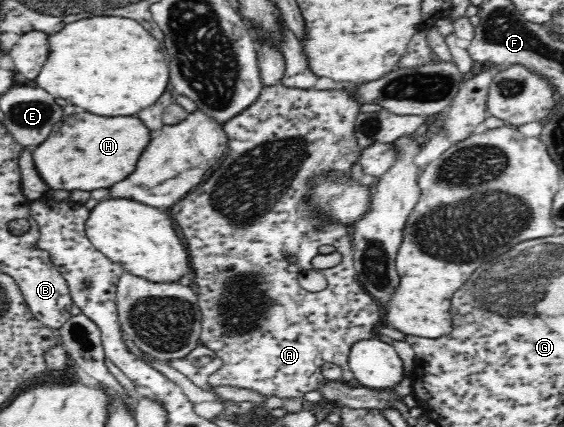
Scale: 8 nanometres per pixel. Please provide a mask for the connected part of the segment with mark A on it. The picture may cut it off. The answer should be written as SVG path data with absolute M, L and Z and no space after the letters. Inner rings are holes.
M278 82L274 84L274 86L263 86L261 91L261 96L258 96L258 99L254 101L252 106L248 106L248 109L242 110L241 114L234 116L234 118L230 118L228 122L223 124L224 130L228 133L229 137L229 150L226 152L226 155L220 160L218 165L209 173L206 177L206 180L200 184L198 187L194 188L194 190L190 191L190 194L187 194L181 201L178 201L178 206L180 206L180 212L176 212L176 214L172 214L171 218L173 223L176 225L177 228L180 228L182 231L181 234L184 234L184 240L186 240L186 250L188 251L188 258L190 266L192 266L192 270L194 270L194 281L196 286L198 286L198 292L196 292L198 297L198 307L201 312L201 333L198 339L199 346L205 346L210 350L214 350L214 353L222 360L223 365L220 370L216 370L209 376L210 384L216 387L224 387L224 386L234 386L236 388L250 388L252 390L256 390L256 392L260 392L266 396L279 396L280 398L303 398L304 394L308 394L308 392L314 392L314 390L320 390L320 388L324 388L324 384L328 382L328 379L322 375L322 366L324 366L324 362L334 362L334 364L338 364L342 368L342 376L339 379L340 382L348 382L349 380L353 379L353 372L350 370L349 367L349 357L350 352L352 351L352 346L356 344L356 342L370 340L370 338L378 338L379 334L377 333L378 325L376 324L378 320L380 320L380 307L377 305L377 302L362 288L361 283L357 281L357 271L353 265L353 244L352 244L352 235L348 233L348 230L345 226L342 225L328 225L326 221L320 221L318 219L318 215L316 213L312 213L312 208L309 208L307 204L305 204L305 190L307 189L307 180L310 177L314 177L319 175L322 171L327 171L328 169L334 169L334 171L342 171L342 173L350 173L350 167L352 166L355 160L362 154L362 149L358 145L358 140L356 139L355 135L355 128L356 128L356 120L357 117L361 114L361 102L359 102L359 94L357 94L357 86L360 84L339 84L336 88L330 88L330 90L303 90L298 88L289 88L284 86L282 82ZM324 244L332 244L332 246L336 247L336 252L341 254L341 261L332 266L330 268L322 268L317 269L318 272L324 274L327 280L327 287L319 292L311 292L307 291L306 289L302 288L298 283L298 272L300 272L303 268L312 269L312 260L318 256L318 248L320 246L324 246ZM288 255L296 255L298 257L298 262L292 266L291 264L287 263L287 256Z

